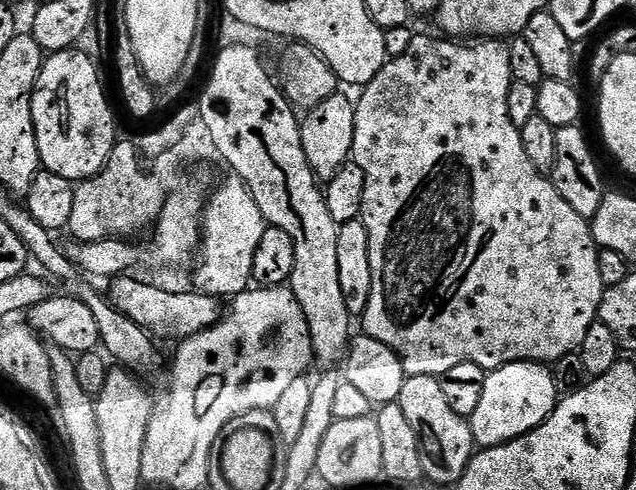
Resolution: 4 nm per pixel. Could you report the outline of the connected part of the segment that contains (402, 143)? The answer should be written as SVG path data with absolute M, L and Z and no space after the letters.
M414 34L411 49L407 49L407 53L402 55L392 56L386 62L384 69L360 92L361 100L358 98L355 103L357 112L355 113L355 137L353 138L351 159L352 162L359 165L359 169L363 169L363 177L365 178L360 220L367 229L369 252L371 253L371 301L367 301L367 309L363 316L363 322L365 322L364 334L375 337L375 341L383 341L383 345L387 345L396 353L403 361L406 376L436 375L440 377L447 373L447 369L455 369L455 365L463 365L464 363L479 365L486 373L498 371L499 368L512 363L552 365L563 356L574 354L580 348L583 337L587 337L587 329L591 329L591 325L598 322L597 310L606 287L603 285L602 279L599 278L599 257L597 256L599 248L597 242L593 239L593 228L590 220L579 217L579 213L575 213L575 209L571 209L571 205L567 205L567 201L563 201L563 197L555 189L552 178L541 175L539 169L535 169L535 165L531 165L531 161L523 149L520 130L515 125L511 125L511 117L507 113L507 93L513 84L509 43L499 39L481 39L480 41L470 42L473 44L468 47L465 44L468 42L465 41L454 41L449 37L440 38L432 39L429 35Z

